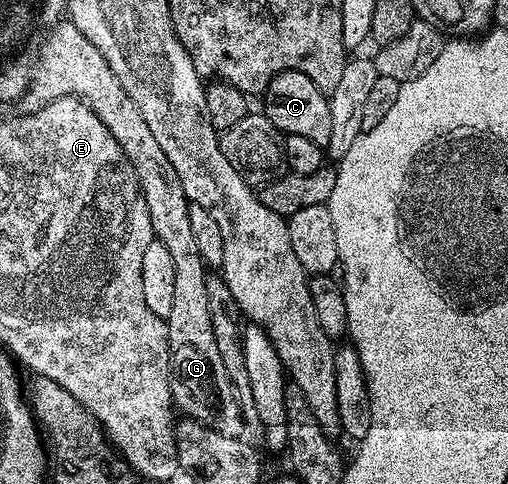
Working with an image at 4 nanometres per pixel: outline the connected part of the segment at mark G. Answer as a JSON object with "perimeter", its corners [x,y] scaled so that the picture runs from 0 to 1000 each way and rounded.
{"perimeter":[[[126,37],[116,45],[100,52],[98,64],[93,68],[94,85],[79,99],[79,116],[75,107],[75,122],[67,132],[67,147],[59,157],[59,171],[55,188],[45,192],[43,207],[47,207],[47,223],[55,227],[69,227],[89,215],[100,211],[100,207],[112,207],[118,198],[146,198],[152,207],[161,207],[165,213],[177,219],[177,227],[185,227],[185,236],[193,236],[193,244],[213,269],[217,277],[224,277],[224,285],[236,302],[244,306],[248,326],[260,339],[264,360],[272,368],[276,378],[276,390],[280,393],[280,409],[287,409],[287,434],[295,434],[295,459],[299,461],[299,486],[305,494],[319,500],[319,508],[327,508],[327,517],[335,517],[335,533],[343,541],[343,624],[335,630],[335,649],[327,655],[327,667],[331,671],[331,758],[337,767],[339,779],[335,781],[335,798],[339,800],[339,824],[344,841],[354,843],[362,849],[364,862],[388,868],[394,876],[402,876],[409,884],[429,888],[437,897],[447,901],[470,901],[478,903],[480,895],[480,868],[484,868],[484,855],[472,843],[472,833],[465,820],[465,802],[453,789],[453,773],[445,769],[441,754],[437,752],[437,738],[429,731],[429,713],[421,698],[421,674],[415,671],[415,645],[413,632],[407,624],[406,587],[411,564],[406,560],[406,548],[402,537],[396,533],[390,517],[390,502],[384,498],[382,481],[374,467],[374,434],[372,411],[364,397],[358,393],[358,376],[350,376],[350,360],[343,360],[343,343],[335,343],[335,326],[327,326],[327,318],[319,318],[319,302],[311,302],[311,293],[303,287],[303,277],[295,269],[295,260],[287,260],[287,244],[280,244],[280,227],[272,227],[272,219],[264,219],[264,202],[256,202],[256,194],[240,178],[240,169],[232,169],[232,161],[224,153],[224,145],[217,145],[217,136],[209,128],[209,120],[201,120],[201,112],[193,103],[193,95],[185,95],[185,87],[177,87],[177,79],[169,79],[169,70],[161,70],[161,62],[154,62],[154,54],[142,50],[140,39]]]}

